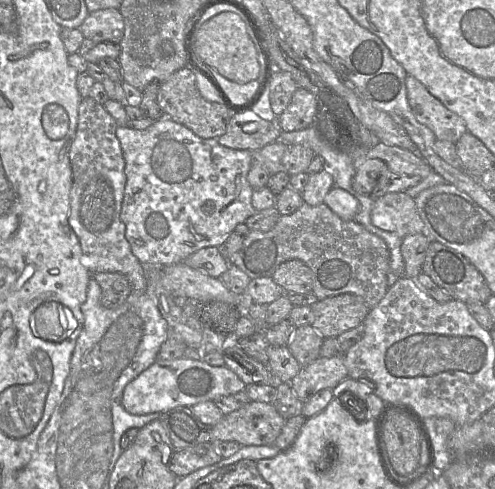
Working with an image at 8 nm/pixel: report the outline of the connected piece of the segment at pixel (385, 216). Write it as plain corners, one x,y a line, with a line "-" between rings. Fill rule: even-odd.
406,192
387,193
376,199
371,212
371,222
374,226
394,232
401,238
426,233
415,199

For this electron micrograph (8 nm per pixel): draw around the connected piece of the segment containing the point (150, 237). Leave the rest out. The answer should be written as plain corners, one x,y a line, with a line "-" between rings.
163,116
144,130
118,126
116,136
125,160
126,184
120,212
132,254
143,266
168,266
184,261
197,250
219,247
240,223
253,215
253,188
248,182
252,164
249,150
222,146
218,138
204,139

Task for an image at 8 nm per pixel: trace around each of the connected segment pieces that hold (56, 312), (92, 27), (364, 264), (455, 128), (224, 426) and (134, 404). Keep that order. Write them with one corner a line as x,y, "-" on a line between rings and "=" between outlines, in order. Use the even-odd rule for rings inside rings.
48,301
33,311
35,336
50,342
62,342
69,337
72,332
63,307
57,302
=
101,9
89,13
79,29
84,38
119,44
124,33
124,20
119,9
=
303,202
292,214
281,215
271,230
250,231
241,249
230,259
230,264
234,264
253,279
272,277
279,264
291,259
301,260
311,269
313,273
312,293
318,300
351,293
361,297
371,309
382,300
388,291
387,276
390,269
390,253
384,240
354,220
343,220
324,203
311,206
=
406,76
407,98
415,118
427,126
436,139
455,144
467,131
464,120
446,108
414,76
=
250,401
242,408
224,415
220,422
211,427
212,441
237,442
240,446
272,446
286,420
273,404
=
158,360
125,387
121,405
132,415
163,413
170,409
214,401
244,391
244,382
227,366
211,366
202,360

